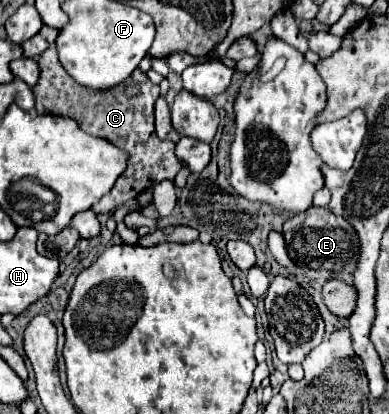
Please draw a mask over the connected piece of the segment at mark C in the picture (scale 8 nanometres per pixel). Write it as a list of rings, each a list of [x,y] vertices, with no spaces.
[[[47,48],[39,60],[39,82],[33,86],[35,94],[35,108],[41,114],[53,114],[63,118],[73,118],[79,122],[81,130],[87,134],[93,134],[97,138],[105,138],[117,148],[123,148],[129,154],[125,172],[117,178],[115,186],[109,190],[107,196],[101,198],[99,204],[95,204],[95,212],[111,212],[119,204],[125,204],[129,200],[135,200],[143,190],[163,182],[163,180],[175,180],[177,172],[181,170],[181,162],[175,156],[175,144],[159,140],[155,134],[155,118],[153,108],[159,98],[159,86],[153,84],[147,74],[143,74],[139,68],[131,72],[131,76],[117,84],[115,88],[107,90],[93,90],[87,86],[77,84],[67,70],[61,66],[57,58],[55,48]]]

